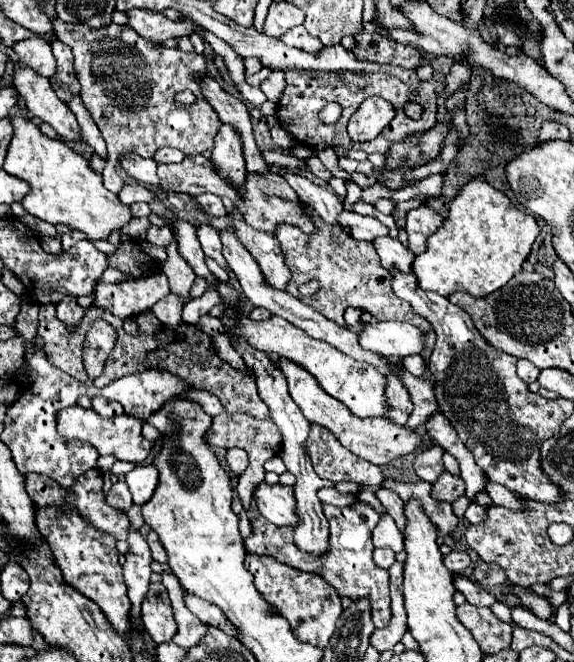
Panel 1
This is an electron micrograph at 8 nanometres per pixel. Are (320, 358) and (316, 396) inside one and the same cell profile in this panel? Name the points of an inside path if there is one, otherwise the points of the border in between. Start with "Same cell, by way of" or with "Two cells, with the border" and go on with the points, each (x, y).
Two cells, with the border (281, 358), (294, 362), (302, 369), (306, 369), (310, 375), (314, 376), (314, 379), (318, 381), (320, 387), (328, 395), (341, 401), (352, 413)

